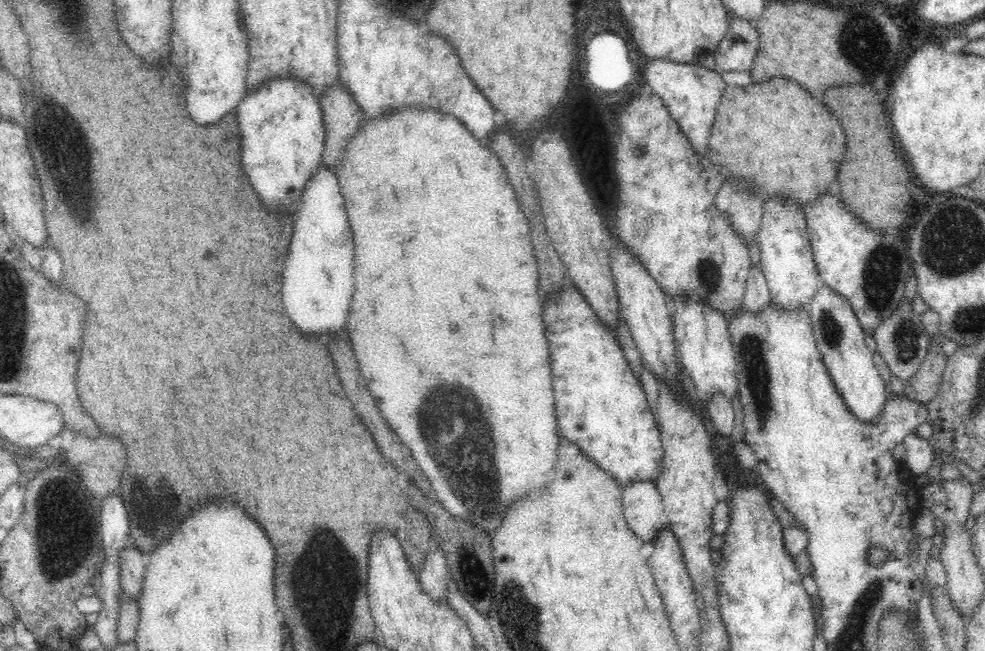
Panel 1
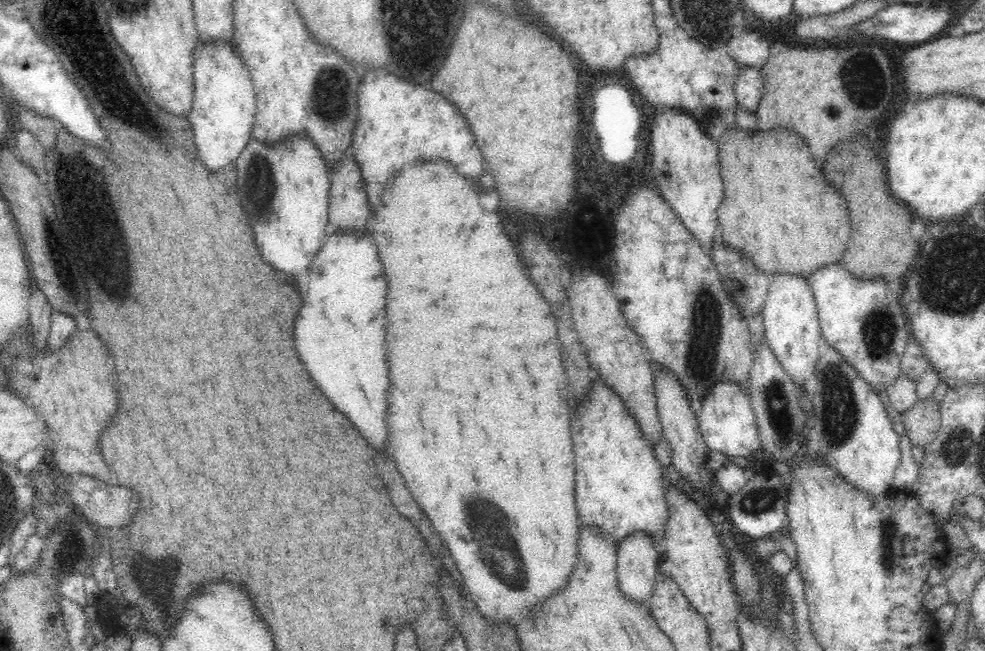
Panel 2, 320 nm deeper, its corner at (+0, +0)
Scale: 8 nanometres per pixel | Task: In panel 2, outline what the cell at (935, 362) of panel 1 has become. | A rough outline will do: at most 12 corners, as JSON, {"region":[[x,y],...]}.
{"region":[[930,397],[900,414],[905,435],[925,450],[940,432],[940,407]]}

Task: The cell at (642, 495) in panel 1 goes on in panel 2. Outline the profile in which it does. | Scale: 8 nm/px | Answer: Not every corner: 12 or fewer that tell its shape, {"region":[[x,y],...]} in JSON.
{"region":[[646,533],[617,546],[620,593],[648,605],[658,548]]}

